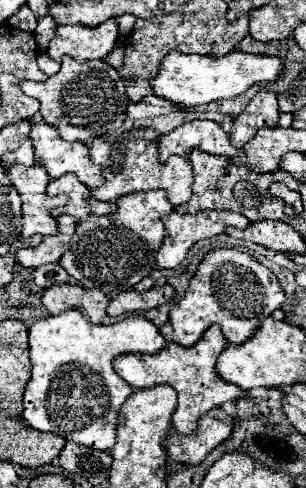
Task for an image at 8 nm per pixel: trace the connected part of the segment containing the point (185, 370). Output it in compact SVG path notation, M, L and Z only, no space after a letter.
M213 324L213 326L207 328L203 338L191 348L185 348L185 346L171 342L157 354L121 354L121 356L115 358L113 368L135 390L151 388L151 386L157 386L157 384L173 386L179 394L179 406L177 406L177 412L171 418L171 424L179 434L191 434L191 432L195 432L195 428L199 426L199 418L207 410L217 408L227 400L239 400L239 398L249 396L247 390L237 388L231 382L221 380L217 370L215 370L217 358L227 348L227 344L229 342L223 336L221 328Z

